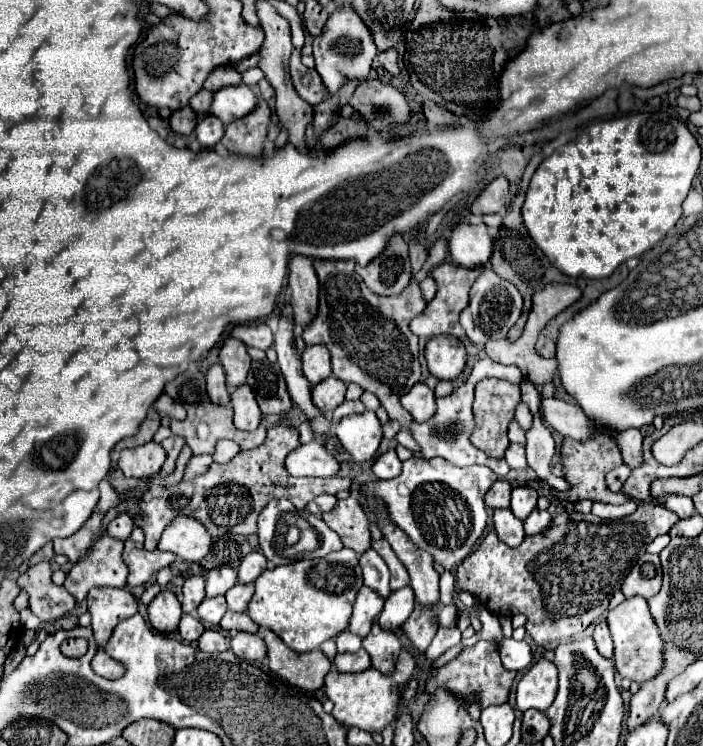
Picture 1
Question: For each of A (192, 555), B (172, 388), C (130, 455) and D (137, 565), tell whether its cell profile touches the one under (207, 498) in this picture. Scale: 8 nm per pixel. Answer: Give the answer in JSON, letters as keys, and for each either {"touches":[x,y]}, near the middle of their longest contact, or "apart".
{"A":{"touches":[186,517]},"B":{"touches":[258,445]},"C":{"touches":[162,463]},"D":{"touches":[143,539]}}

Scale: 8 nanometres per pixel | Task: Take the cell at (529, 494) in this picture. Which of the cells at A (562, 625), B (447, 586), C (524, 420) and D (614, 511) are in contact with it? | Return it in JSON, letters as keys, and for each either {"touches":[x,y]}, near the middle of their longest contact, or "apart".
{"A":"apart","B":"apart","C":"apart","D":"apart"}

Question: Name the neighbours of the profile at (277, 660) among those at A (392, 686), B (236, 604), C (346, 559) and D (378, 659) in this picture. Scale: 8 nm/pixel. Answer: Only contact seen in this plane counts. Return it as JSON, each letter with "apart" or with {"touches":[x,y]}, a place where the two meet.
{"A":{"touches":[325,676]},"B":"apart","C":{"touches":[286,644]},"D":"apart"}

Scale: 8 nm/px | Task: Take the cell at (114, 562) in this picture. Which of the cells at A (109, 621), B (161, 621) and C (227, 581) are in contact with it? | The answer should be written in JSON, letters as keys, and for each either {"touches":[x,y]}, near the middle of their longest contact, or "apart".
{"A":{"touches":[103,586]},"B":"apart","C":"apart"}

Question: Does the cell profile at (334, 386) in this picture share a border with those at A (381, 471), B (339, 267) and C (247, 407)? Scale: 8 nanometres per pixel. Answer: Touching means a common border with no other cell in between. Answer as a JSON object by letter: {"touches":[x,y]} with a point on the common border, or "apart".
{"A":"apart","B":{"touches":[339,379]},"C":"apart"}

